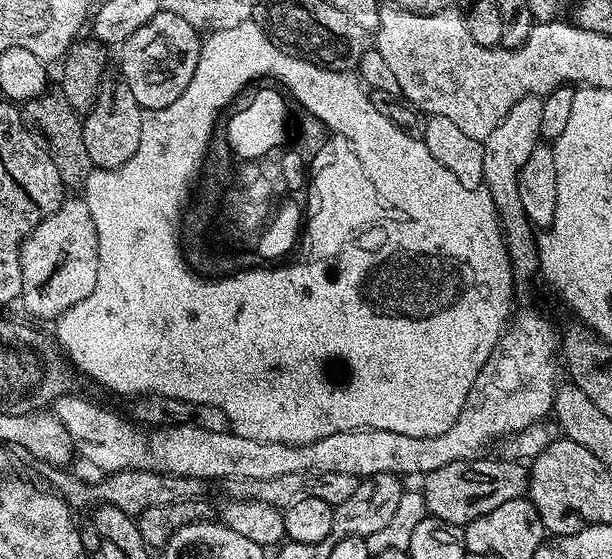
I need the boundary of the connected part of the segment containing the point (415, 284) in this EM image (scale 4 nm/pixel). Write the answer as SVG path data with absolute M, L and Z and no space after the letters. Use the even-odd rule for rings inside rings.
M257 22L231 26L231 30L210 32L202 39L199 62L191 82L187 82L187 90L174 96L171 106L154 108L144 113L143 130L139 130L139 150L135 150L135 154L123 166L94 168L84 182L83 198L87 202L87 210L91 210L91 222L95 222L95 234L99 242L99 278L97 291L73 307L73 316L67 318L65 312L56 321L55 326L63 326L65 322L65 332L55 332L58 341L69 336L69 342L79 340L77 344L83 344L70 351L77 352L77 356L67 356L68 361L73 368L89 372L91 379L102 380L106 389L113 384L125 384L125 378L131 376L133 370L135 391L138 394L184 399L188 404L219 406L228 427L243 438L279 444L313 444L316 440L327 438L329 434L360 428L391 430L395 434L411 434L411 438L443 434L455 426L455 418L459 418L459 410L463 410L479 370L483 370L514 311L513 267L509 261L509 252L505 249L505 238L501 221L497 219L495 202L488 188L463 186L463 182L459 182L459 178L455 178L455 174L451 174L451 170L447 170L447 166L443 166L443 162L439 162L435 154L427 150L424 140L411 138L403 129L396 128L391 118L383 118L383 114L375 110L372 95L352 71L336 72L320 64L312 64L310 60L303 60L292 52L284 52ZM257 72L277 72L277 76L281 76L281 80L285 80L285 84L289 84L289 88L293 88L293 92L297 92L297 96L301 96L301 100L305 100L305 104L317 112L317 116L325 116L333 128L341 128L341 132L345 132L345 136L357 144L357 152L361 152L361 156L369 156L369 176L377 176L377 188L381 188L389 200L397 196L397 204L401 204L401 208L413 216L413 228L421 232L421 252L409 252L409 256L385 256L385 252L377 252L377 256L345 256L337 268L313 268L313 280L309 280L309 268L293 268L293 272L257 272L257 276L241 276L241 280L225 280L225 284L201 284L201 280L193 280L193 276L181 268L181 260L177 260L177 244L173 244L173 228L169 228L169 224L177 220L177 208L181 208L185 184L189 184L189 176L193 176L193 168L197 168L197 160L201 160L201 148L205 148L205 136L209 136L213 112L217 112L217 108L229 100L229 92L233 92L233 88L237 88L245 76L257 76ZM121 316L125 316L125 324L129 324L125 332L133 336L133 340L125 340L125 352L121 352L121 348L109 348L109 352L93 352L93 348L85 348L85 344L105 344L105 336L101 336L101 332L109 332L109 336L113 336L113 332L121 332Z

